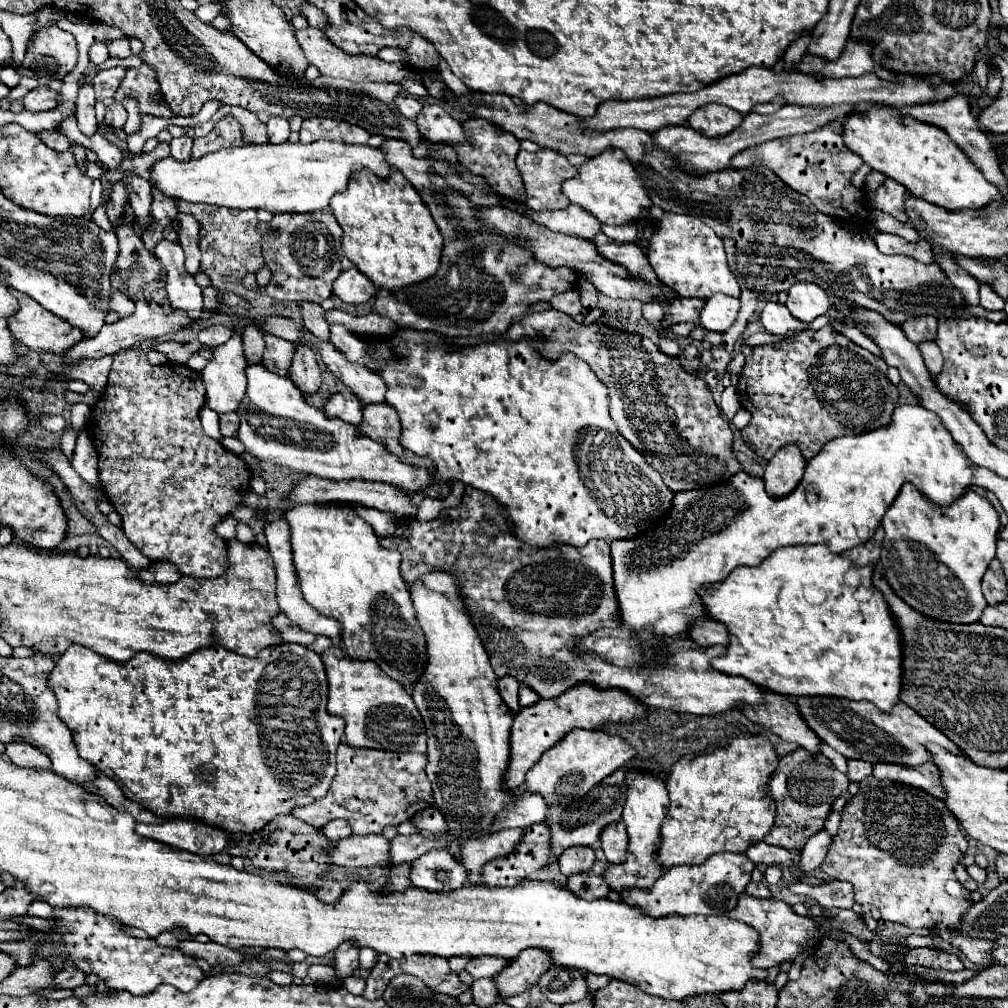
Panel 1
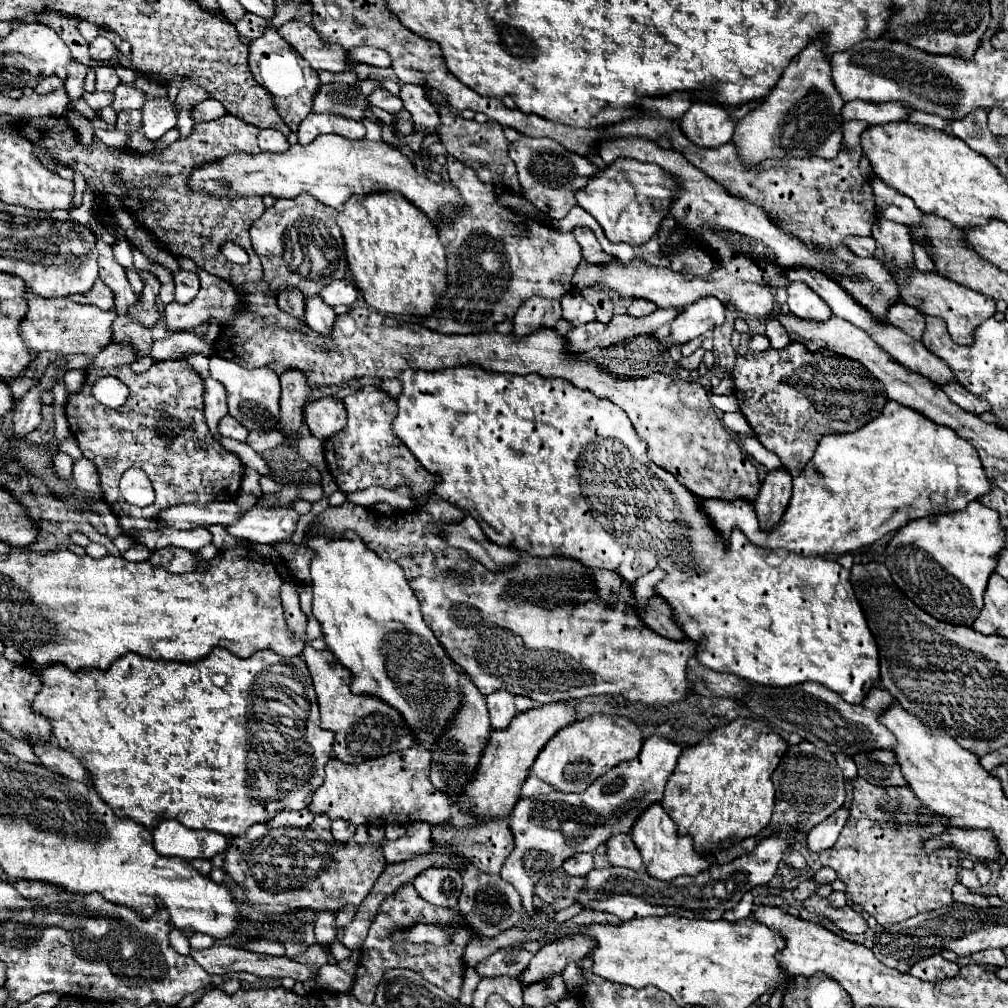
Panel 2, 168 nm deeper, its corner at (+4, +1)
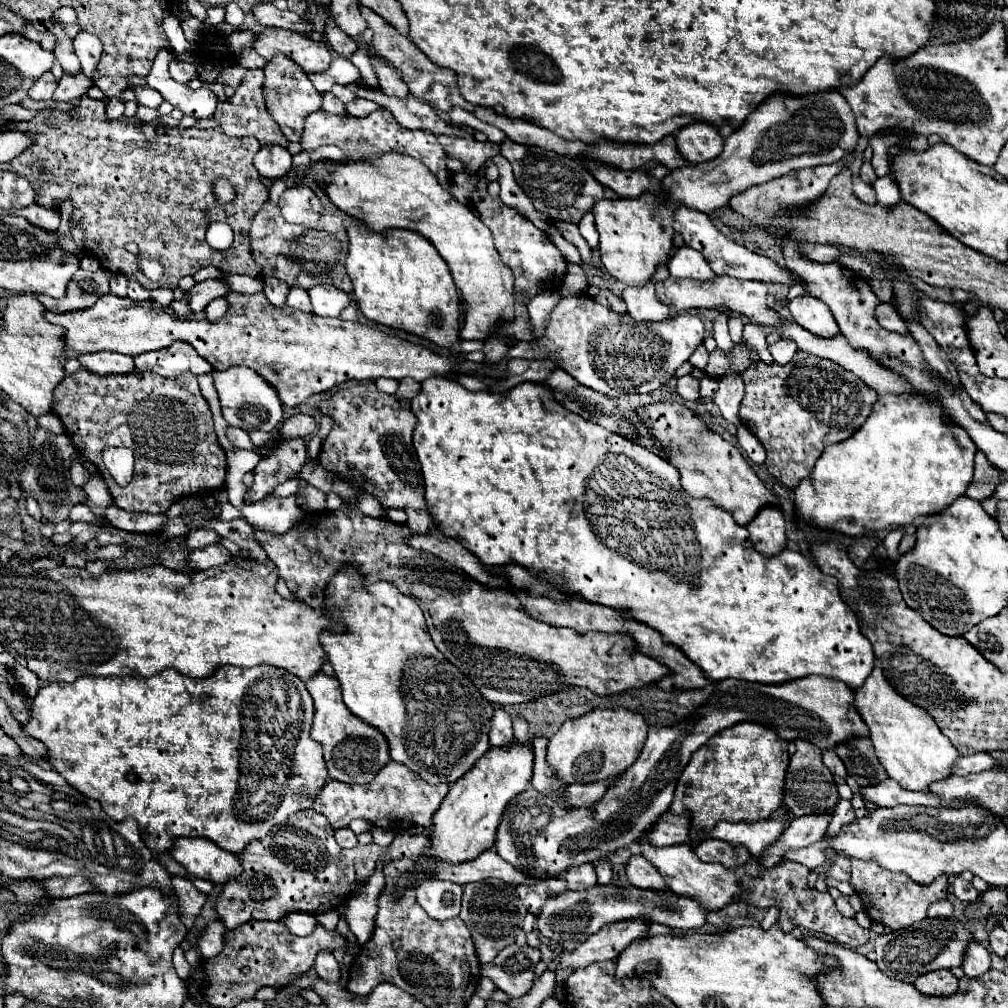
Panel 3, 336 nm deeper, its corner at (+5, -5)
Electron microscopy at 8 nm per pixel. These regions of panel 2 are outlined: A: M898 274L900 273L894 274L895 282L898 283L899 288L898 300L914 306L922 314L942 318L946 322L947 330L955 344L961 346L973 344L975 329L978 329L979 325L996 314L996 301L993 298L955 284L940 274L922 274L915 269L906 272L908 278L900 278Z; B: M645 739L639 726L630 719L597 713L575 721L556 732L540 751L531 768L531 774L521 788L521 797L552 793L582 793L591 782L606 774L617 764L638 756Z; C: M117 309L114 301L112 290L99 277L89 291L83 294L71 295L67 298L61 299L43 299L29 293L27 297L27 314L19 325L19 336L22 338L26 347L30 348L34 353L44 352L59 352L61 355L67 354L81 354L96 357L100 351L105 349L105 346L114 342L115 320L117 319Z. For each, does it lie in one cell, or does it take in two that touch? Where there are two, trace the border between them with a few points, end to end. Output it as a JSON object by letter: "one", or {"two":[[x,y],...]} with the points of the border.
{"A":"one","B":{"two":[[531,773],[548,783],[555,790]]},"C":{"two":[[68,298],[102,309],[115,308]]}}

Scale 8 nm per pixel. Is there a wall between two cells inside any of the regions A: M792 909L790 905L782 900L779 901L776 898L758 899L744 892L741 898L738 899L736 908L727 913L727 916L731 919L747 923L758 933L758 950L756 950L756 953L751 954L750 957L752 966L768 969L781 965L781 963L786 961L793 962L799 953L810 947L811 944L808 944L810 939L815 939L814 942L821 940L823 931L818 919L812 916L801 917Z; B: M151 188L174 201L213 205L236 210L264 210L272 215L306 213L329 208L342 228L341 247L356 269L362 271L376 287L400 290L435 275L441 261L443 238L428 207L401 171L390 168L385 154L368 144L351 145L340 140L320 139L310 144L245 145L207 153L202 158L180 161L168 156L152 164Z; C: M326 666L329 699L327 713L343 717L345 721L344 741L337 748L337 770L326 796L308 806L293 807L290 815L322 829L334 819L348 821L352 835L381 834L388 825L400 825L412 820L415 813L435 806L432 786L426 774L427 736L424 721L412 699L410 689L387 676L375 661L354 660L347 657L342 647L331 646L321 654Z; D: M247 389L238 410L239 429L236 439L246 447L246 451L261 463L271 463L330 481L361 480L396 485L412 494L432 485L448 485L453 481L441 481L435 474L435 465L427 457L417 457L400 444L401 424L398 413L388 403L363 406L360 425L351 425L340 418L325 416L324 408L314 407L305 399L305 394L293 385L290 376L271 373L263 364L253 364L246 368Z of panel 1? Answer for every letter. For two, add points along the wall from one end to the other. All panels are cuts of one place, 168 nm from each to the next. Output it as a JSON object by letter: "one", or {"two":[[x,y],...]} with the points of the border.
{"A":"one","B":{"two":[[391,168],[385,179],[367,168],[354,171],[345,188],[329,200],[329,207]]},"C":{"two":[[343,741],[355,747],[412,751],[426,754]]},"D":{"two":[[359,426],[358,430],[363,435],[377,440],[403,461],[434,473]]}}

